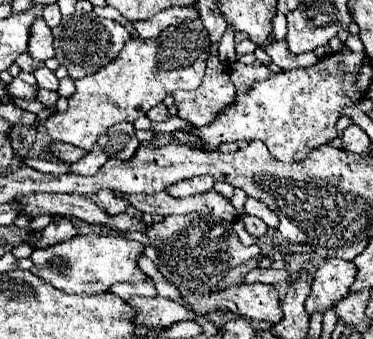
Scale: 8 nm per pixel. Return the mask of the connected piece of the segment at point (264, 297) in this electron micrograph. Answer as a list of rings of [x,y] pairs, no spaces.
[[[264,283],[234,285],[218,293],[212,293],[208,297],[186,295],[184,301],[188,301],[202,315],[220,311],[220,309],[228,309],[248,321],[272,323],[284,317],[280,309],[280,293],[276,291],[274,285],[264,285]]]

